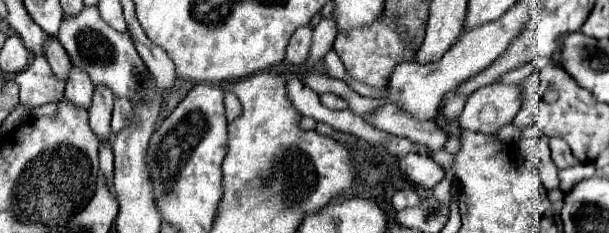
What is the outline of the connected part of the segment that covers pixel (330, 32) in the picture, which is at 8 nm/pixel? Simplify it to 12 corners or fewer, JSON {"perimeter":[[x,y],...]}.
{"perimeter":[[334,16],[314,28],[310,60],[318,62],[334,44]]}

